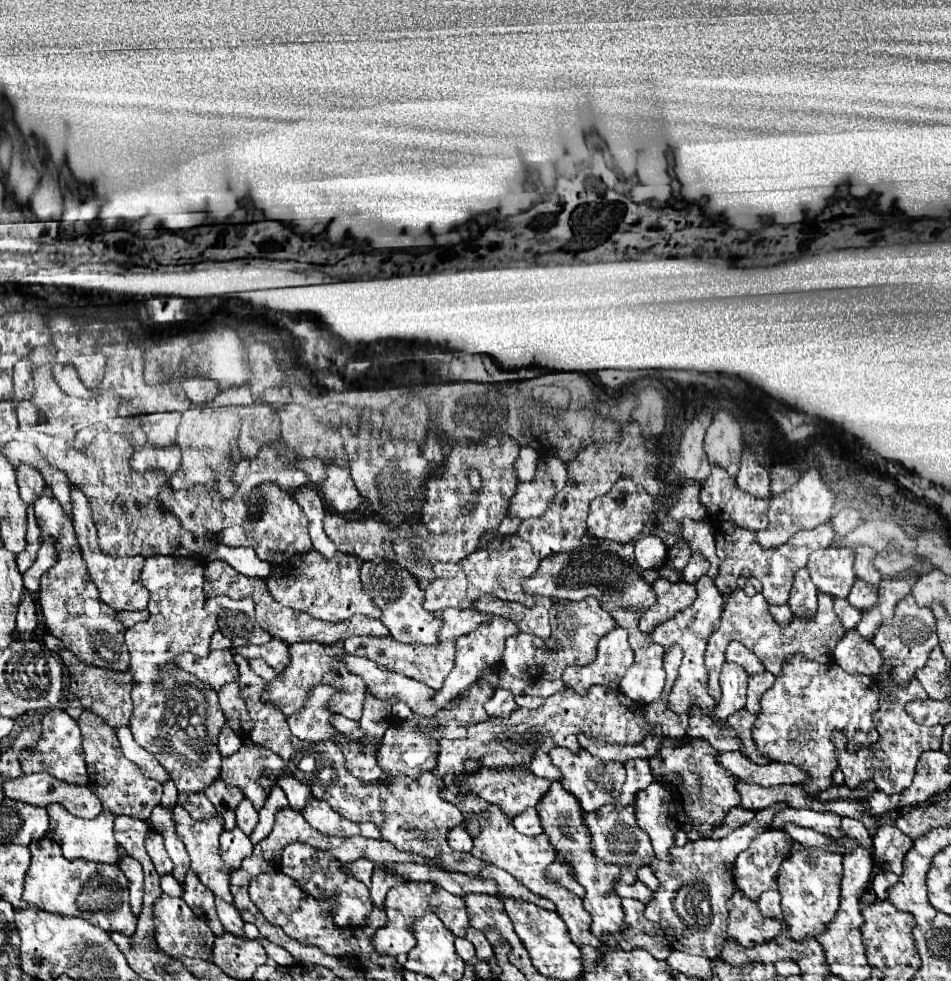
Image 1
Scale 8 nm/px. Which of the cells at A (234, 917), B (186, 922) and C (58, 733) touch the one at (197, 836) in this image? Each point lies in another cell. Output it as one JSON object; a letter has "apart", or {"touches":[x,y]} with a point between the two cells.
{"A":{"touches":[224,900]},"B":"apart","C":"apart"}

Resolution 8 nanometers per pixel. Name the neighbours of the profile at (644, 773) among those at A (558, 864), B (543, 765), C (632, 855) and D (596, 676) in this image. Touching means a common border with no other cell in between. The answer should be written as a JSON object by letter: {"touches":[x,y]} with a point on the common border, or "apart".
{"A":"apart","B":"apart","C":{"touches":[621,807]},"D":"apart"}

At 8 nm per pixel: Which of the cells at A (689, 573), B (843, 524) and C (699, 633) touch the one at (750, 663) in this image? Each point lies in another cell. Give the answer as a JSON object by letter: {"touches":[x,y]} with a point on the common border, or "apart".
{"A":"apart","B":"apart","C":"apart"}

